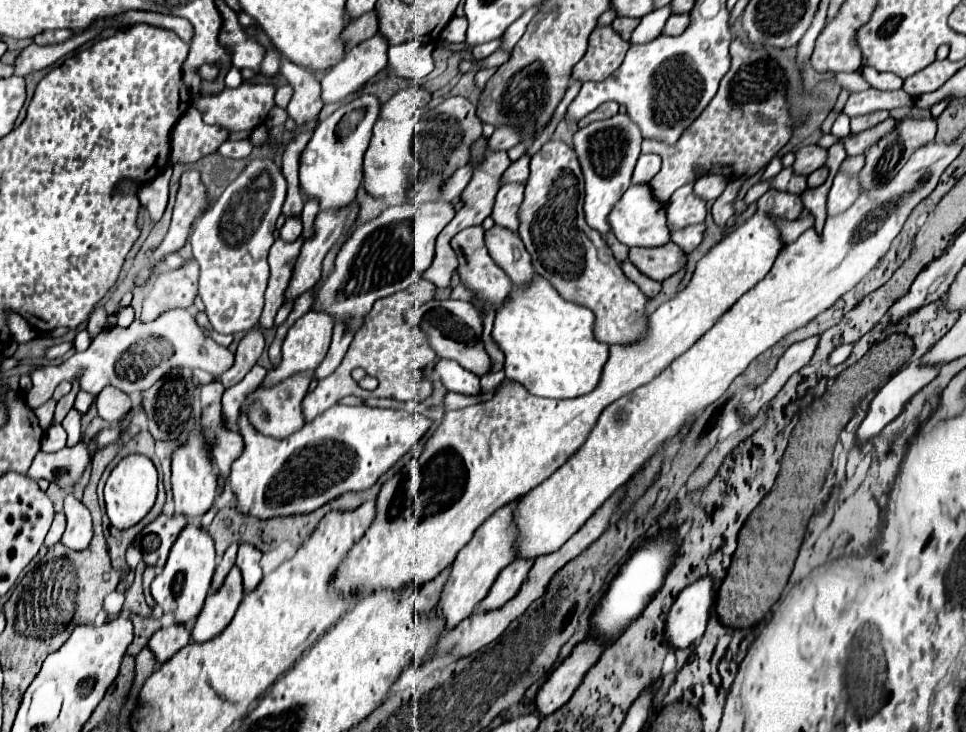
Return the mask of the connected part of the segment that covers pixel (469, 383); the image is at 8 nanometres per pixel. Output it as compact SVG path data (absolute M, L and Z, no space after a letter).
M439 359L433 369L439 373L447 391L455 391L455 393L463 393L463 395L477 395L479 393L477 375L473 371L461 367L457 361Z

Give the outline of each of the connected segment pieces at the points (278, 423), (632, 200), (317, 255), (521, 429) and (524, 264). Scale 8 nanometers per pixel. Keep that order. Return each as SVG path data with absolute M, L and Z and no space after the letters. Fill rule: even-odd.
M297 373L297 375L291 375L289 379L281 381L279 385L271 387L271 389L257 389L253 391L243 409L249 413L249 421L255 425L257 431L261 431L263 435L273 435L273 437L285 437L285 435L291 435L295 431L299 431L303 425L305 425L305 419L303 419L303 413L301 413L301 401L309 389L309 381L311 377L309 375L303 375L303 373Z
M631 185L609 213L609 225L615 237L627 247L659 247L671 239L665 219L665 205L659 203L649 185Z
M345 205L333 211L319 211L313 223L313 237L309 237L303 247L301 255L297 257L293 277L285 291L285 299L297 299L303 291L311 289L321 277L321 261L327 251L337 243L343 235L345 221L351 213L353 205Z
M769 189L759 201L757 201L757 213L737 227L729 237L721 239L715 247L707 251L707 255L697 263L693 277L689 285L679 291L673 299L665 301L661 307L655 309L647 319L647 331L641 335L641 339L627 343L627 345L613 345L611 355L603 367L603 375L597 383L597 387L575 399L543 399L533 397L521 383L513 379L503 379L503 383L497 387L493 399L471 405L457 411L447 411L441 425L433 431L433 435L425 441L423 449L419 445L413 449L415 459L403 467L399 473L395 473L389 481L383 483L379 497L377 497L377 517L369 531L353 545L349 555L345 557L335 587L339 591L361 591L365 595L367 591L379 589L379 587L403 587L409 583L427 583L429 579L437 577L449 563L453 563L457 551L469 543L475 529L499 507L507 505L513 499L523 497L529 493L537 483L545 481L565 459L569 459L587 439L591 429L595 427L601 411L617 401L619 397L631 393L633 389L649 383L649 379L655 379L673 359L677 359L681 353L685 353L719 317L725 313L745 291L755 287L773 267L779 251L781 251L781 237L777 227L773 225L775 217L785 219L797 219L797 215L803 209L801 197L777 189ZM419 465L419 487L415 491L415 477L411 477L411 467Z
M493 225L489 231L485 231L485 245L493 261L499 263L499 267L505 269L505 273L511 277L513 285L529 283L533 277L531 257L517 233L501 225Z

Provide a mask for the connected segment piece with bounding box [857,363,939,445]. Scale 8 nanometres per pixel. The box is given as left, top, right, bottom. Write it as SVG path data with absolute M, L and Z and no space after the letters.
M911 363L893 375L883 389L873 397L867 417L857 429L857 443L869 443L877 437L887 423L891 423L905 407L905 403L921 391L927 383L931 383L939 373L939 367L919 367Z

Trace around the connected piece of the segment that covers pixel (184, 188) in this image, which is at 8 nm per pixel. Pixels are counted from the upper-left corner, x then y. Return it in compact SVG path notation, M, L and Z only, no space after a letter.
M185 171L179 181L179 191L177 191L177 201L175 201L169 233L163 239L163 243L153 251L153 257L151 257L153 263L159 263L167 253L177 251L185 245L191 223L205 211L205 207L207 207L205 185L201 183L199 173Z

